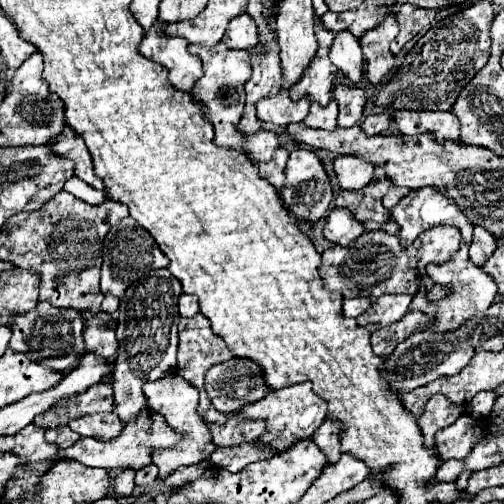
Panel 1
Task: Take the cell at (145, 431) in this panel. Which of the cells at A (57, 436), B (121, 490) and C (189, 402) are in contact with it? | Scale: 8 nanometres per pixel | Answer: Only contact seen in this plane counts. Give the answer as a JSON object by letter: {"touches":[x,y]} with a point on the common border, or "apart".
{"A":{"touches":[71,445]},"B":{"touches":[126,469]},"C":{"touches":[169,426]}}

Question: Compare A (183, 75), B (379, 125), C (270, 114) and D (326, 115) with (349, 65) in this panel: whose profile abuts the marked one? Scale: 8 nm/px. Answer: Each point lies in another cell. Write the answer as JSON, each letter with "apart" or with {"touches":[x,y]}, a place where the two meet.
{"A":"apart","B":"apart","C":"apart","D":"apart"}

